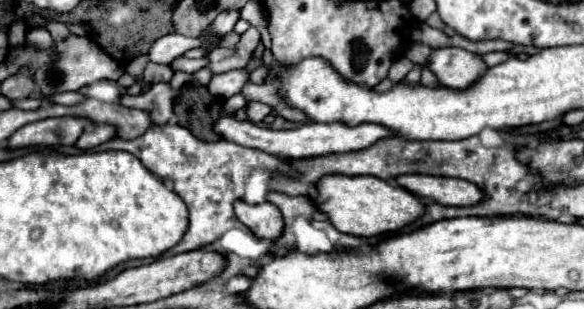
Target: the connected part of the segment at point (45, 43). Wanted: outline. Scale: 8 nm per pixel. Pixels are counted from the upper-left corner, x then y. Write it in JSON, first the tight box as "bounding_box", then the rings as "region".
{"bounding_box":[27,28,53,50],"region":[[[31,28],[31,30],[27,32],[27,44],[35,46],[35,48],[39,48],[39,50],[49,48],[51,40],[53,40],[53,38],[51,38],[51,34],[49,34],[45,28]]]}

